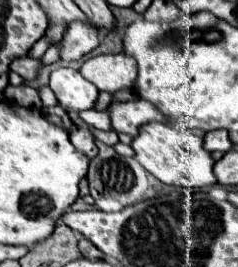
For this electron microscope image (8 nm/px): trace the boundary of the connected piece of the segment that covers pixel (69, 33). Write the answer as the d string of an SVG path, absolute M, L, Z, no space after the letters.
M71 23L65 31L65 37L61 39L61 53L59 59L69 63L69 61L77 61L83 55L87 55L91 49L95 49L99 45L101 33L95 31L95 27L91 27L89 23Z

